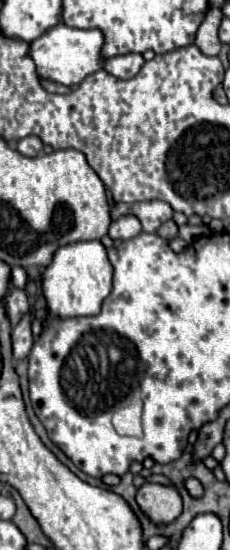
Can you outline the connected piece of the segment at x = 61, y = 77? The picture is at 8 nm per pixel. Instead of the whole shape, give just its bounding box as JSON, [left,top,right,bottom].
[28,22,104,86]

